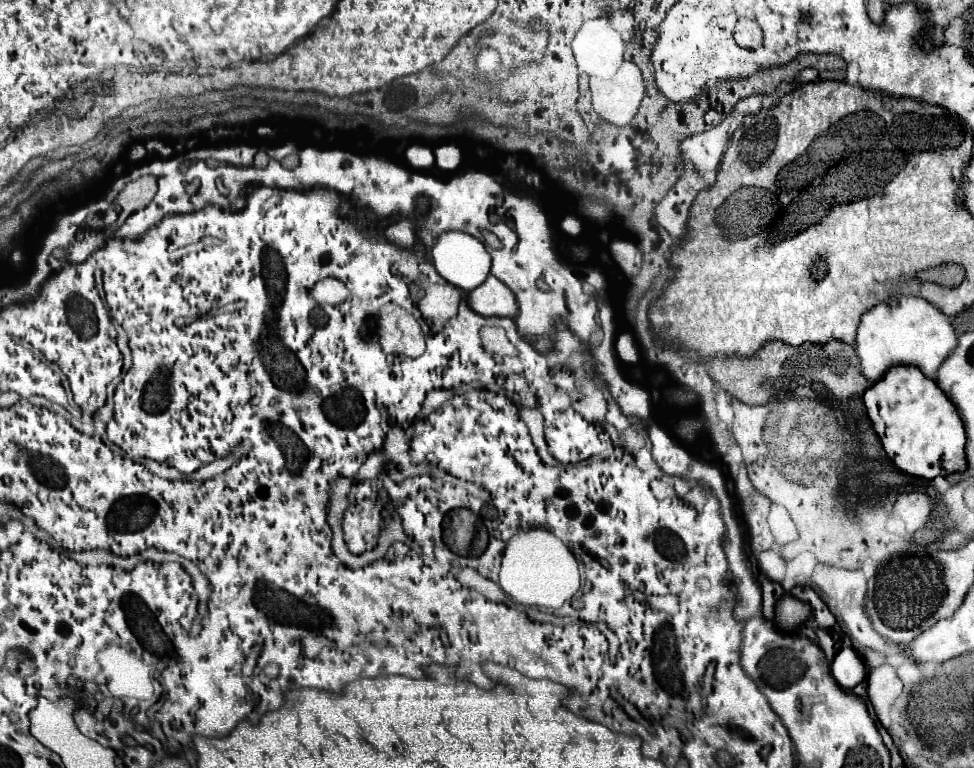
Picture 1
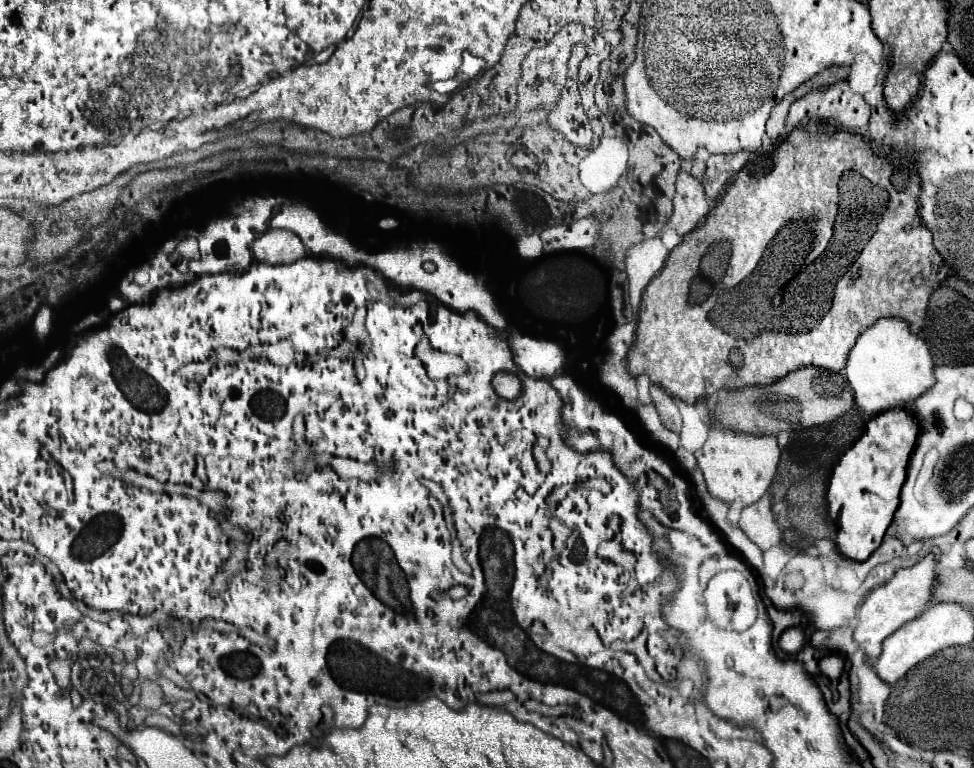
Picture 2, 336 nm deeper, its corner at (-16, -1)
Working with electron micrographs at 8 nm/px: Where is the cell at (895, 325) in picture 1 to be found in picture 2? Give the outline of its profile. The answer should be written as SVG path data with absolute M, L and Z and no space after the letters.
M880 319L868 327L852 347L844 377L852 387L854 403L870 413L878 415L888 409L908 407L914 399L926 393L934 383L934 361L924 339L914 335L902 319Z

